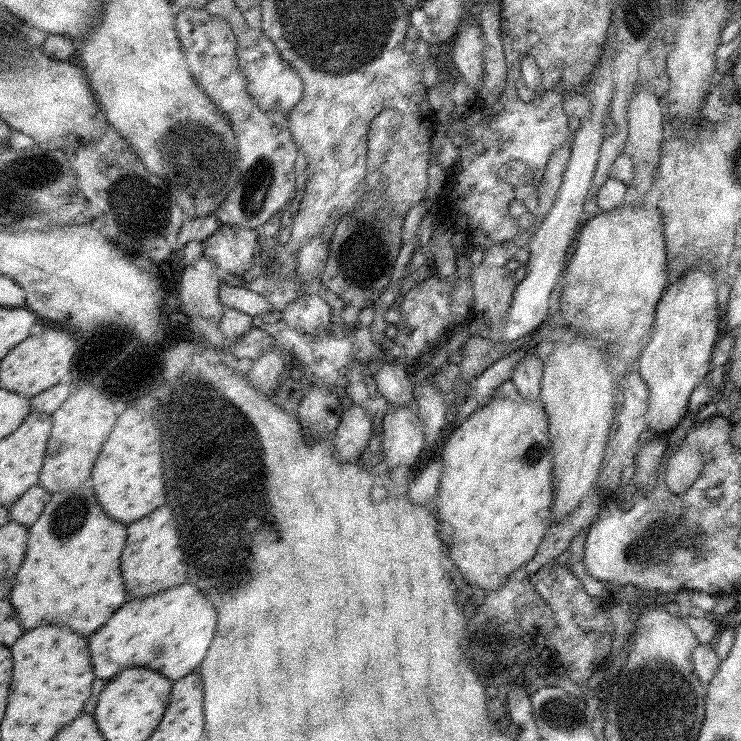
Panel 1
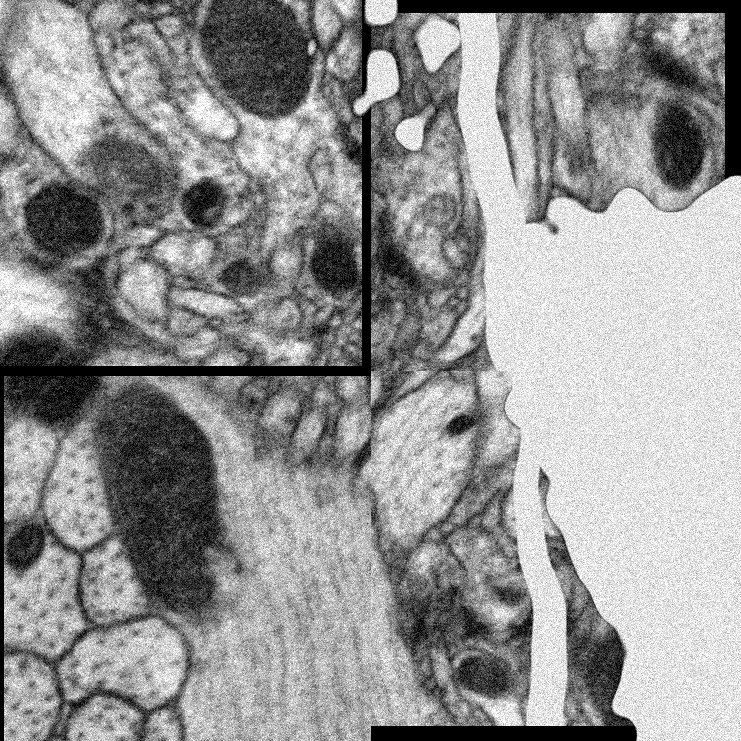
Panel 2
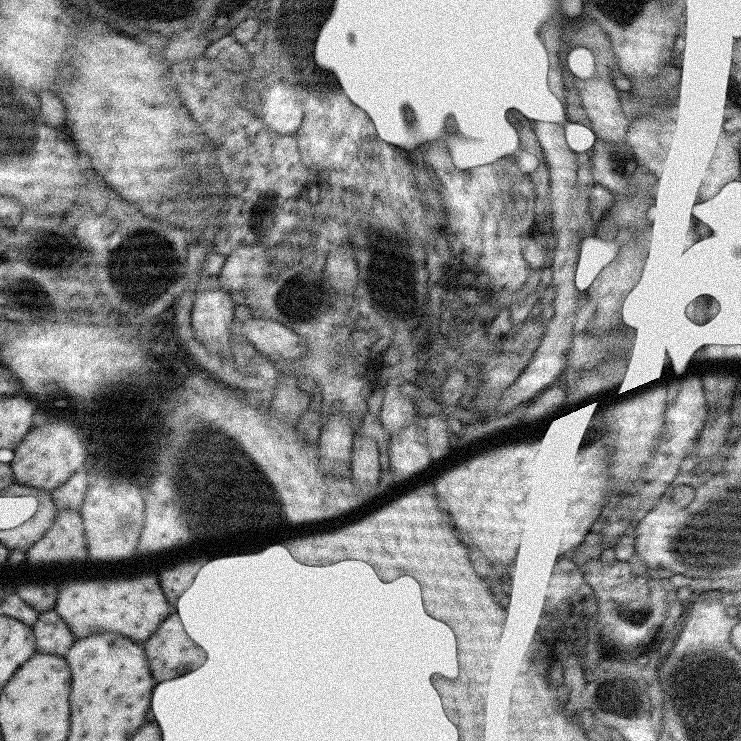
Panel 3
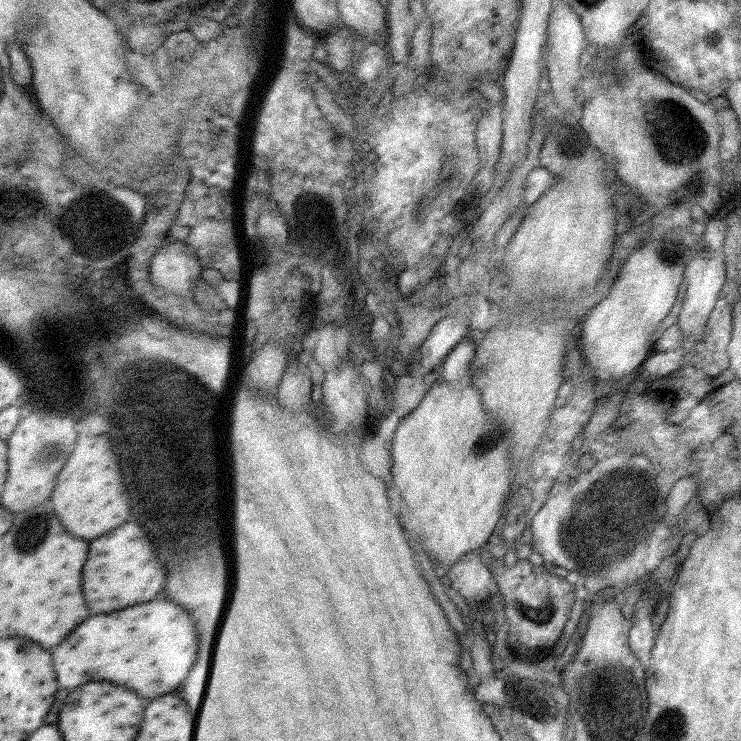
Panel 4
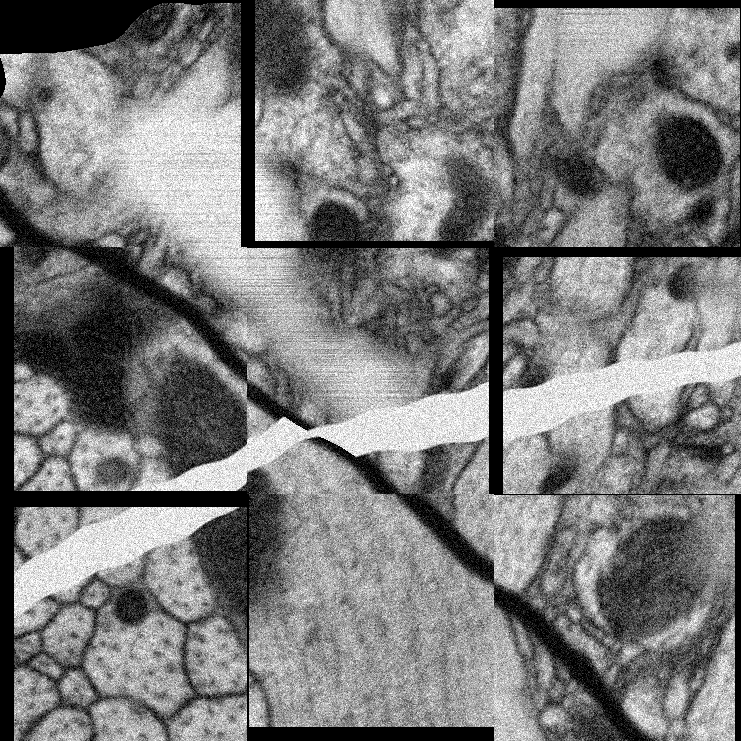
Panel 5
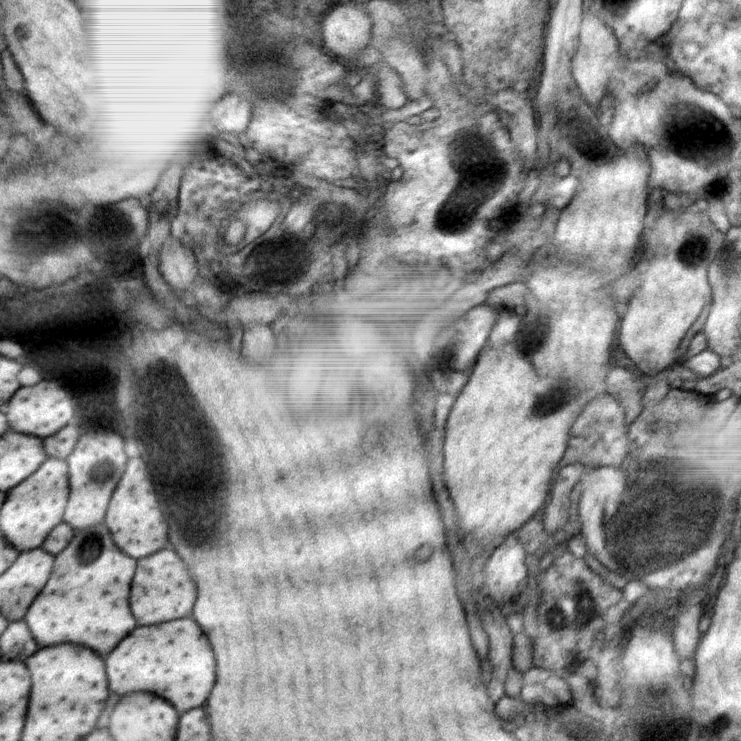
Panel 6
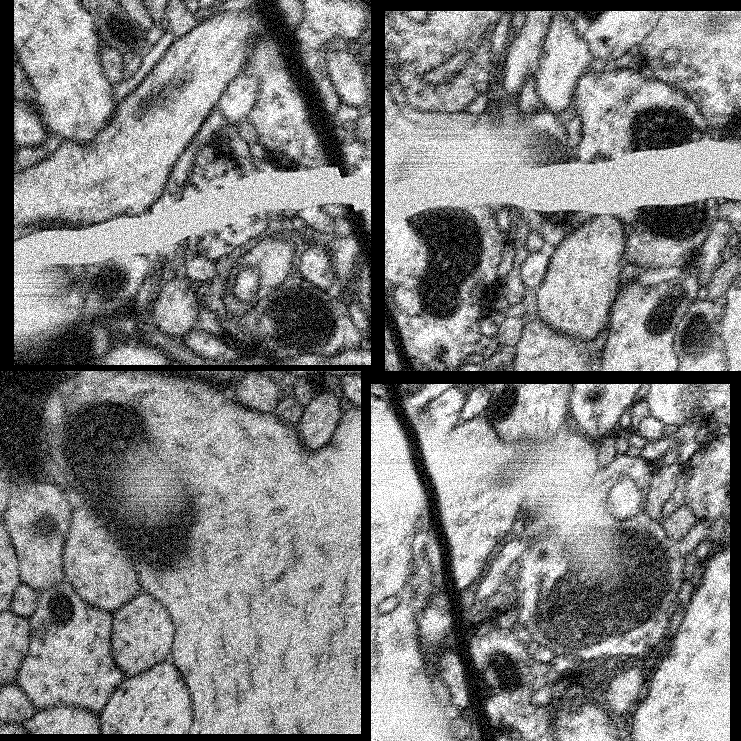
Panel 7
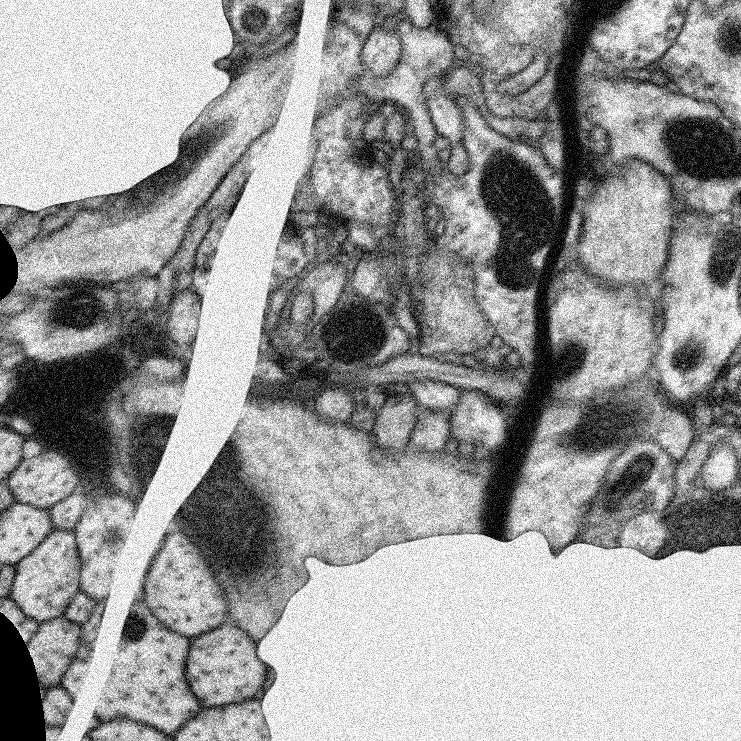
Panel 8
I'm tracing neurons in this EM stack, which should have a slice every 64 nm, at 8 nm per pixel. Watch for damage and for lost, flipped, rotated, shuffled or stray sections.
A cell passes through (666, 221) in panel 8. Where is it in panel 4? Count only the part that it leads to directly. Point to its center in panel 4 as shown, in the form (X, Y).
(560, 254)

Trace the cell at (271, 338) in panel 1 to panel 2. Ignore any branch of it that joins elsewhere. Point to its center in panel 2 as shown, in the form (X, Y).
(201, 345)

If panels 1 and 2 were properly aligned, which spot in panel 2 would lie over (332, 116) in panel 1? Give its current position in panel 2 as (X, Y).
(273, 153)

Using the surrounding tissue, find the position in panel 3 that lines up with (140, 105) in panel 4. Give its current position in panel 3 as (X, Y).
(179, 126)

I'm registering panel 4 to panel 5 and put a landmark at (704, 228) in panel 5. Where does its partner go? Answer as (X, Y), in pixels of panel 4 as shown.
(697, 196)

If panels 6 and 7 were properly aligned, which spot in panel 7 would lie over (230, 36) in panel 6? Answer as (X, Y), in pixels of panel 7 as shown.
(237, 18)

